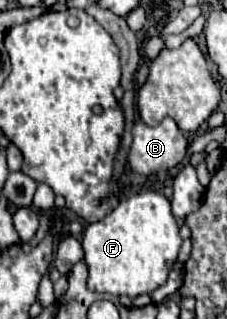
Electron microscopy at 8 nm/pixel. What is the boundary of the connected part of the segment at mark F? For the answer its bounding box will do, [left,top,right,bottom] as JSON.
[82,191,180,297]

